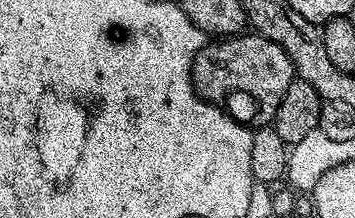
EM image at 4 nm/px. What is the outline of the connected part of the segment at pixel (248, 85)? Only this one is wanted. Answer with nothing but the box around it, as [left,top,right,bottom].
[190,32,295,128]

